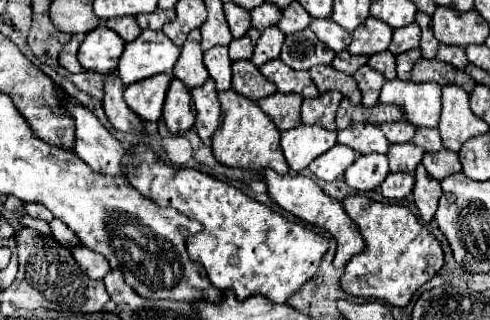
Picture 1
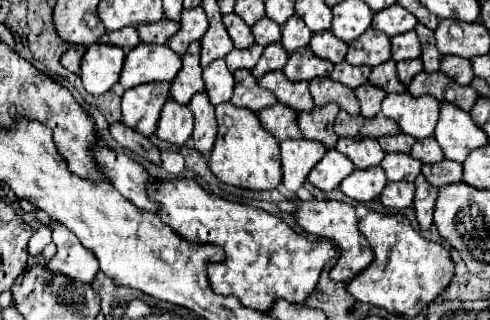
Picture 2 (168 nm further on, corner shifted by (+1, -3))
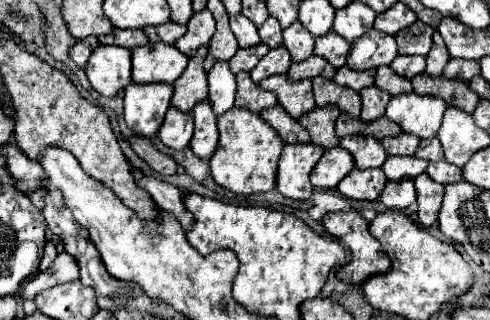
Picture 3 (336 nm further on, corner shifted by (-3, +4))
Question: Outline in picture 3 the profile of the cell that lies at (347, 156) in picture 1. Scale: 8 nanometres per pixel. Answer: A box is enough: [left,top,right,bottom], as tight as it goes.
[310,148,354,188]

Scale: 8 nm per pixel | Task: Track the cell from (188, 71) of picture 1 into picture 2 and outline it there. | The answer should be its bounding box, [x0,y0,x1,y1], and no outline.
[170,43,204,105]

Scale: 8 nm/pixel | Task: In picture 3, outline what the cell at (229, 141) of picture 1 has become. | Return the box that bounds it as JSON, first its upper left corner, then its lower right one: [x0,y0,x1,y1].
[210,108,284,196]

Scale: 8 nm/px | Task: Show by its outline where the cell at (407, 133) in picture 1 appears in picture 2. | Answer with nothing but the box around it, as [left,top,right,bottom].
[378,133,416,153]

